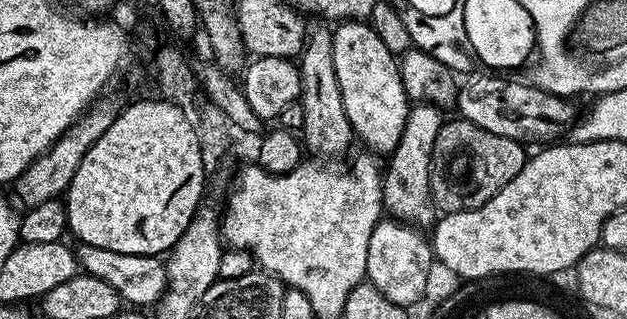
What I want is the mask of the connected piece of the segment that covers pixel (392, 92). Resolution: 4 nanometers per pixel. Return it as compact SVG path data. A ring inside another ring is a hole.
M347 20L333 29L334 45L332 46L332 62L336 62L336 79L340 82L340 98L344 98L344 114L348 114L348 122L354 128L354 135L363 140L365 147L374 154L389 154L400 142L400 134L404 134L404 122L408 118L412 101L406 97L404 82L400 78L398 60L389 52L380 36L369 22Z

